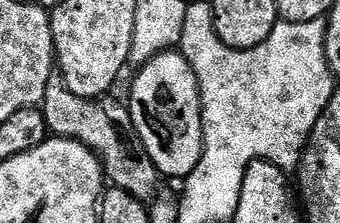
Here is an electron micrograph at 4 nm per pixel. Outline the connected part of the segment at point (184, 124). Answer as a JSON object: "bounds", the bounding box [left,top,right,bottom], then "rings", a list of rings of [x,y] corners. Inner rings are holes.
{"bounds":[127,49,201,181],"rings":[[[177,49],[165,50],[140,66],[143,73],[135,73],[139,76],[139,83],[128,84],[127,105],[155,105],[153,115],[157,113],[157,117],[127,117],[128,122],[136,138],[141,140],[144,154],[157,166],[158,172],[178,181],[184,180],[193,172],[201,156],[201,90],[197,78],[185,56]],[[141,125],[159,125],[159,129],[139,129]]]}

